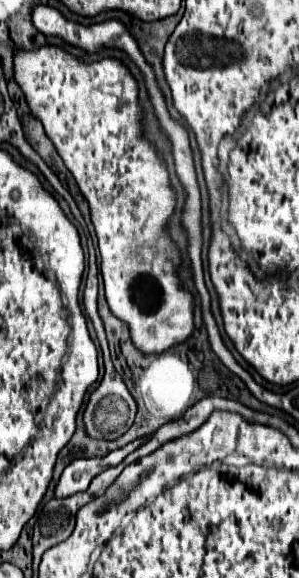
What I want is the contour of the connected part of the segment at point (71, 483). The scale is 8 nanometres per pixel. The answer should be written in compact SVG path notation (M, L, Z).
M140 437L140 439L128 443L122 449L110 451L106 457L76 459L76 461L72 461L64 469L64 473L62 473L62 477L60 477L58 485L56 485L56 497L70 497L70 495L86 491L88 485L90 485L90 481L96 475L100 475L108 467L116 467L120 463L120 459L124 459L126 455L130 455L132 451L136 451L138 447L142 447L146 441L148 441L148 437Z

